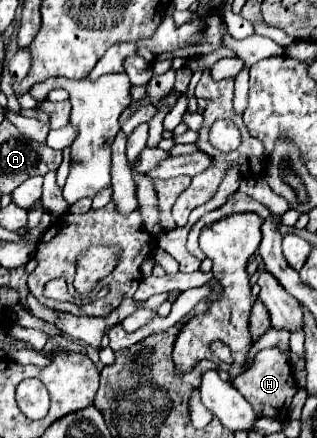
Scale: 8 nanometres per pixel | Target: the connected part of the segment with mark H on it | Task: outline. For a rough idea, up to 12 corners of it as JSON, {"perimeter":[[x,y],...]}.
{"perimeter":[[280,347],[232,383],[258,417],[288,419],[298,387]]}

